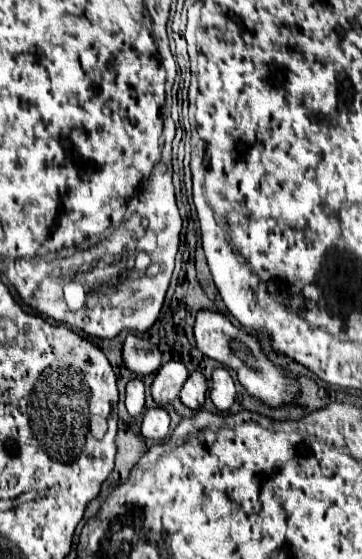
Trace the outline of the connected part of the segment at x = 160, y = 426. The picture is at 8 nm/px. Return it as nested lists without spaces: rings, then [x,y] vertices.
[[[161,406],[149,408],[143,416],[141,434],[145,438],[151,438],[151,440],[167,438],[167,434],[169,434],[169,414]]]

